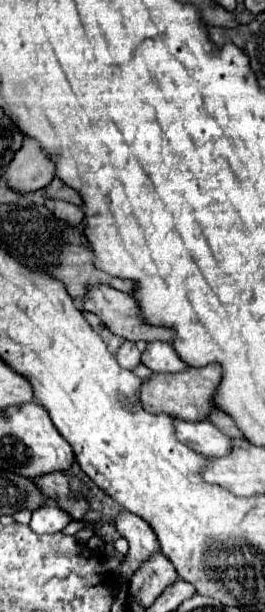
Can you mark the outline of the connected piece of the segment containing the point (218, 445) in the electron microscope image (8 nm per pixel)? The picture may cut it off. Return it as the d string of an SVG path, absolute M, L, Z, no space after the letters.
M173 418L173 426L175 436L183 440L183 444L207 458L219 458L231 450L231 440L207 420L185 422L181 418Z

